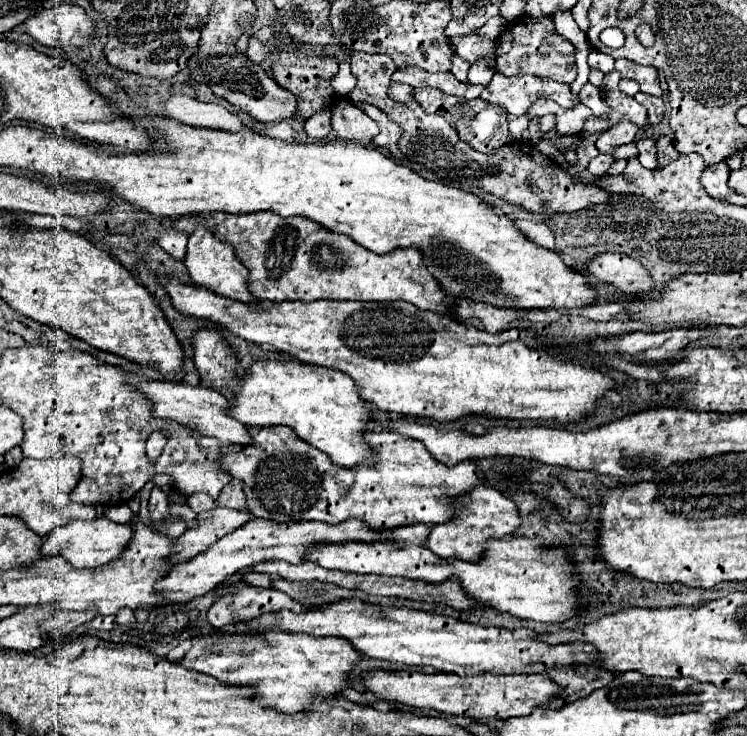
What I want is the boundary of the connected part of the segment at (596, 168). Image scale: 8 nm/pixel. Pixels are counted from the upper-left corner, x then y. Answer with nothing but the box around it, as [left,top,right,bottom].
[587,154,615,176]

